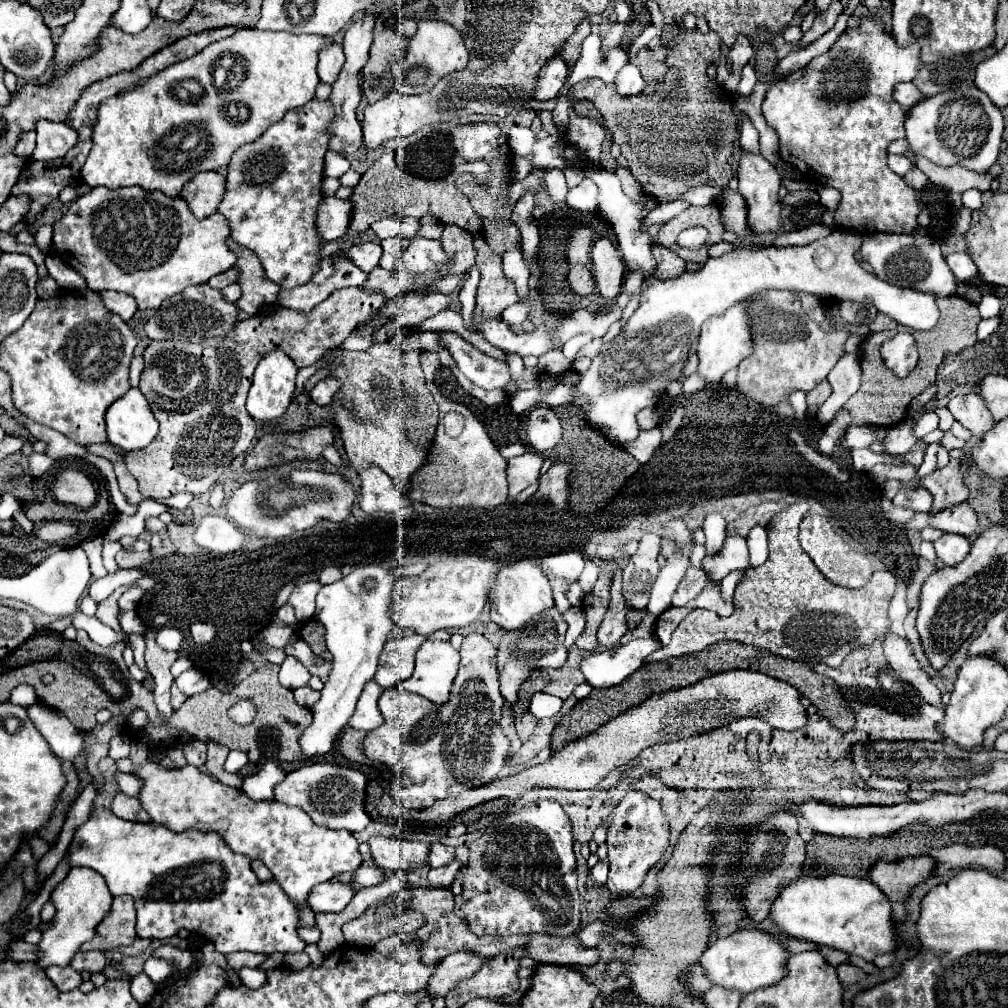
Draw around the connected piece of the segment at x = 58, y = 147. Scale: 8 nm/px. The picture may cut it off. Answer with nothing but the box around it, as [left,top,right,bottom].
[28,120,78,160]

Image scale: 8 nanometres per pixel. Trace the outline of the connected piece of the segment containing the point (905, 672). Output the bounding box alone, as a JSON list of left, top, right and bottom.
[884,640,942,706]

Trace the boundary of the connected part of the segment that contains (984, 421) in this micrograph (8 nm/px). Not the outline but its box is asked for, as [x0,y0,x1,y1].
[948,394,992,438]

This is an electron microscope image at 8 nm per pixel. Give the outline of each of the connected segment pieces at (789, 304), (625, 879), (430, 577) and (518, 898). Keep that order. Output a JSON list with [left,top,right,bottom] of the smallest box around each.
[[736,290,850,408],[606,790,670,894],[392,554,502,634],[462,800,580,936]]

